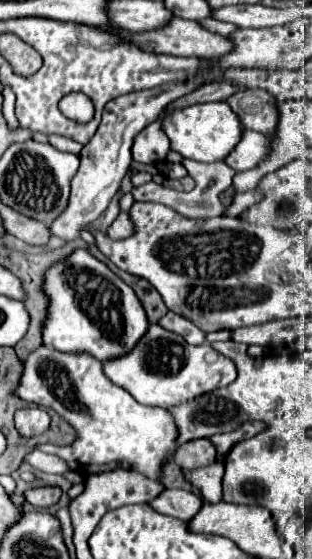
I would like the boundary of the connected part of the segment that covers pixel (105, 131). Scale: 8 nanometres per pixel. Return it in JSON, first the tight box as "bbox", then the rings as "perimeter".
{"bbox":[51,74,211,242],"perimeter":[[[199,74],[191,82],[185,82],[185,84],[165,84],[165,86],[153,88],[153,90],[131,92],[131,94],[125,94],[125,96],[119,96],[119,98],[107,102],[107,106],[103,110],[101,124],[99,124],[95,136],[83,146],[83,150],[79,154],[81,166],[79,166],[75,178],[71,180],[69,206],[51,224],[51,232],[57,238],[61,238],[63,242],[71,242],[71,240],[79,238],[81,230],[87,228],[93,220],[97,220],[105,212],[109,200],[119,190],[121,180],[123,180],[123,176],[127,174],[127,170],[131,166],[131,146],[133,146],[133,138],[149,122],[153,122],[159,116],[159,112],[163,110],[163,106],[167,106],[169,102],[177,100],[179,96],[195,90],[197,86],[205,84],[209,78],[211,78],[211,74]]]}

